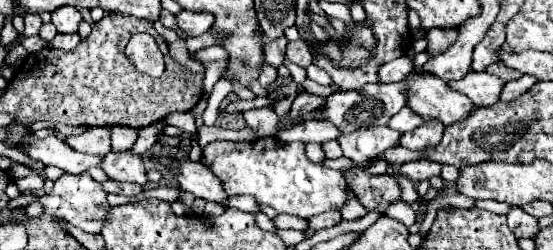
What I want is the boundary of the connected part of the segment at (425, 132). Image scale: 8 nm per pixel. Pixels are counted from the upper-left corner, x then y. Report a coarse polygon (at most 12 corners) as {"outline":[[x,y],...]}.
{"outline":[[432,118],[402,134],[400,146],[422,150],[436,146],[444,132]]}

